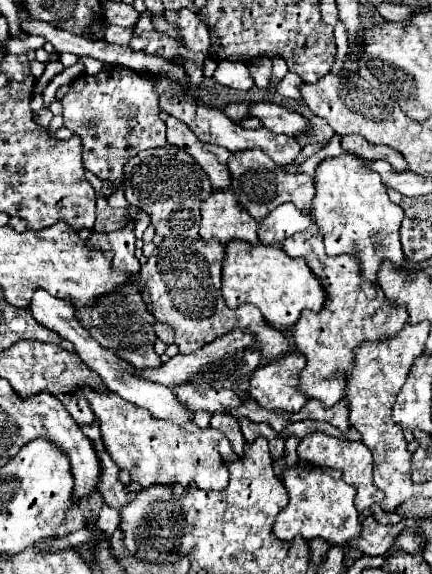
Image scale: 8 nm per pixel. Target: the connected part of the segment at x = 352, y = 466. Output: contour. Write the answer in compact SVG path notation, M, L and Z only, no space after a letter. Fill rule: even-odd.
M311 433L307 437L301 439L299 447L297 447L297 455L305 461L309 461L315 467L327 467L327 469L339 469L343 473L345 483L353 485L357 489L357 497L355 497L355 507L359 513L371 509L375 503L383 501L383 491L379 491L373 483L373 459L371 459L371 451L361 443L361 441L347 441L347 439L337 439L337 437L329 437L325 433Z

